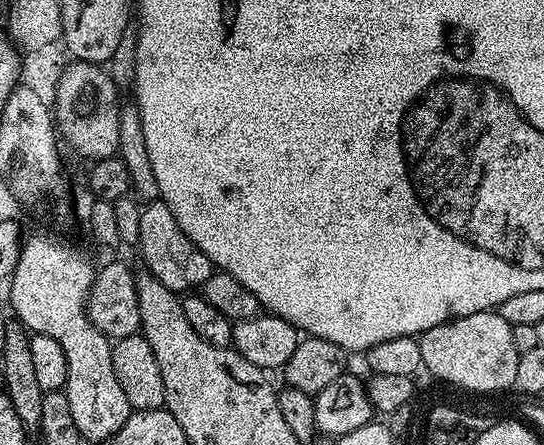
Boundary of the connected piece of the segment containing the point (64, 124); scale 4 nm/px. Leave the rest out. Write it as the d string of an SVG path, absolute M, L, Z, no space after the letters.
M72 61L64 67L55 86L55 126L58 128L63 142L68 142L78 154L85 155L88 161L111 159L119 149L119 117L122 103L119 102L120 95L116 92L115 81L104 70L105 68L99 63Z

